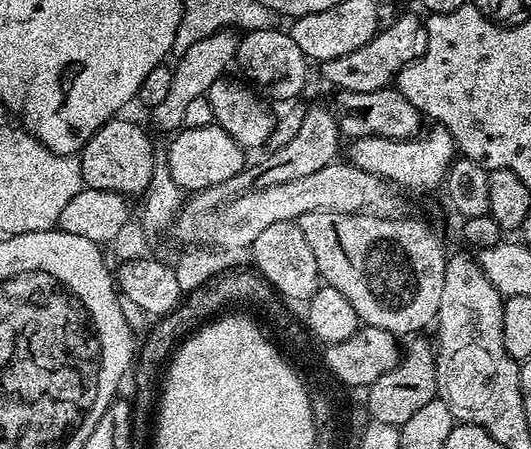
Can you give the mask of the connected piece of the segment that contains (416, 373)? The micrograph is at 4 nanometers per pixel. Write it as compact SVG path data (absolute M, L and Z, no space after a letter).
M421 339L410 340L413 342L409 346L407 344L404 346L400 361L395 367L391 367L391 371L387 371L387 375L379 375L379 379L375 379L375 383L368 386L370 413L368 416L372 420L400 427L403 423L407 423L407 419L411 419L411 415L415 415L415 411L421 410L424 405L437 397L437 354L434 342L417 340Z

